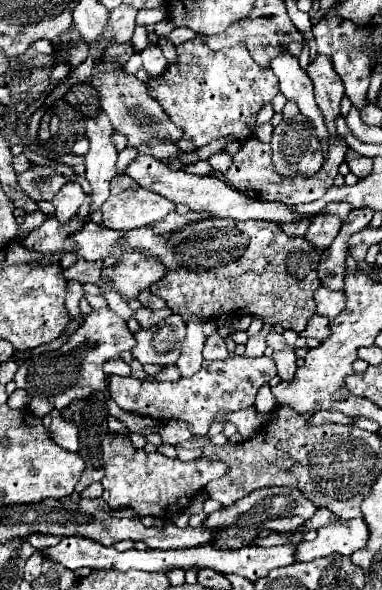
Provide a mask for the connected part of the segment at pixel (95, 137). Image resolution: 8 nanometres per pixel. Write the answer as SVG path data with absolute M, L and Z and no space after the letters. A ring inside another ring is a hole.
M99 112L95 118L87 118L85 124L87 138L91 142L89 152L85 154L85 178L89 180L93 192L91 214L101 208L109 196L109 182L117 176L117 148L113 144L115 128L105 112Z

